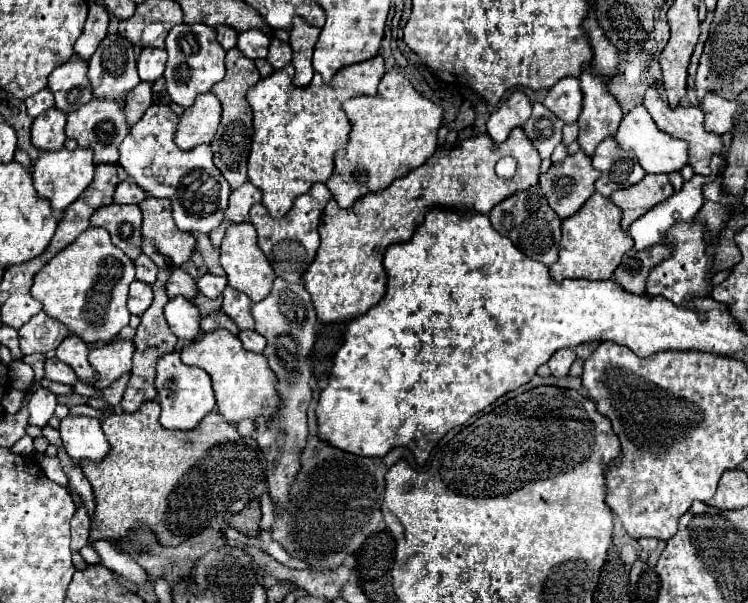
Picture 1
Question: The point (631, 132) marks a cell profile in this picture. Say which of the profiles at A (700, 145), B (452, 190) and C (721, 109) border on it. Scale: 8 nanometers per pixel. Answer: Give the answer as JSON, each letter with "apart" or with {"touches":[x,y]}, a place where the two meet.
{"A":{"touches":[666,133]},"B":"apart","C":"apart"}

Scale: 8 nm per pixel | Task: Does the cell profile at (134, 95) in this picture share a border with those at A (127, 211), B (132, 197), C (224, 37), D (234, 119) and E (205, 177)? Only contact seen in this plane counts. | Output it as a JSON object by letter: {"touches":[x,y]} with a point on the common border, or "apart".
{"A":"apart","B":"apart","C":"apart","D":"apart","E":{"touches":[142,115]}}

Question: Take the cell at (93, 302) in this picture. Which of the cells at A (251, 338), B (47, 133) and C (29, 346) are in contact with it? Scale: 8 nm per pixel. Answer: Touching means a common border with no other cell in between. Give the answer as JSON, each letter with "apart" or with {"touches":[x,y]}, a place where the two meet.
{"A":"apart","B":"apart","C":{"touches":[57,319]}}

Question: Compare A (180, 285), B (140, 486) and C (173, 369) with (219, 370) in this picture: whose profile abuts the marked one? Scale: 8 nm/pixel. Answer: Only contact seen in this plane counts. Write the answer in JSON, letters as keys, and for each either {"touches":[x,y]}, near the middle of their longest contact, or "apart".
{"A":"apart","B":{"touches":[224,418]},"C":{"touches":[205,371]}}

